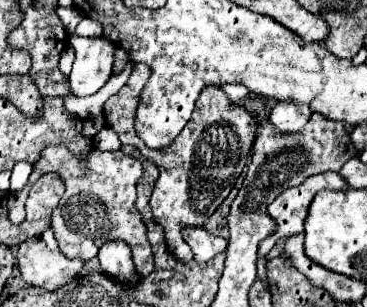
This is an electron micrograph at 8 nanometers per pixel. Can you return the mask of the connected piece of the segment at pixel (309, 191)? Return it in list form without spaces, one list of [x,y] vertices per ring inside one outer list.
[[[319,173],[319,175],[303,181],[303,185],[283,191],[267,207],[267,215],[277,223],[277,229],[271,237],[267,237],[259,245],[261,255],[267,255],[269,249],[279,239],[287,239],[291,235],[303,233],[303,219],[307,217],[307,205],[311,205],[311,197],[315,197],[315,193],[321,189],[343,191],[343,189],[347,189],[347,183],[343,183],[343,179],[337,173]]]

